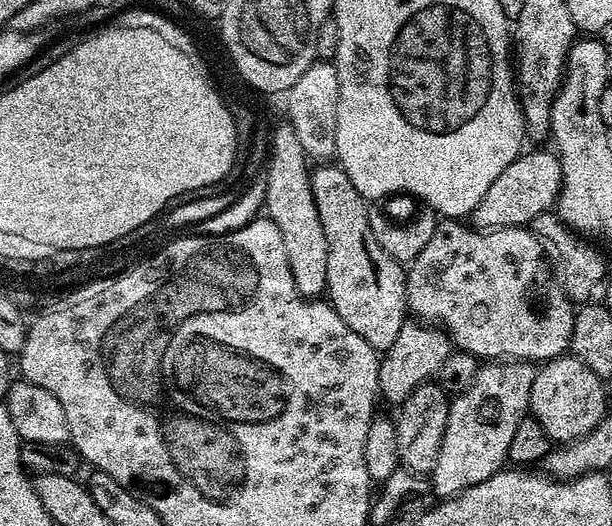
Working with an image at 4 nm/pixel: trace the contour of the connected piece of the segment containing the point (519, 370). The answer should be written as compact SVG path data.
M528 361L486 363L469 387L451 400L439 455L428 477L435 498L455 497L468 487L476 487L476 483L484 483L507 464L508 443L512 443L516 427L520 427L530 408L535 372L535 366Z

